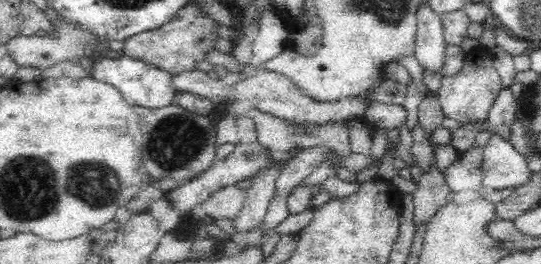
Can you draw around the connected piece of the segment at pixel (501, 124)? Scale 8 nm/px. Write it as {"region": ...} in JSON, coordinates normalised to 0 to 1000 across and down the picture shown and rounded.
{"region":[[[926,337],[922,364],[915,371],[900,432],[900,455],[904,481],[913,496],[915,508],[922,508],[933,527],[941,527],[945,511],[945,470],[952,451],[952,424],[956,420],[956,383],[959,375],[952,367],[946,341]]]}

